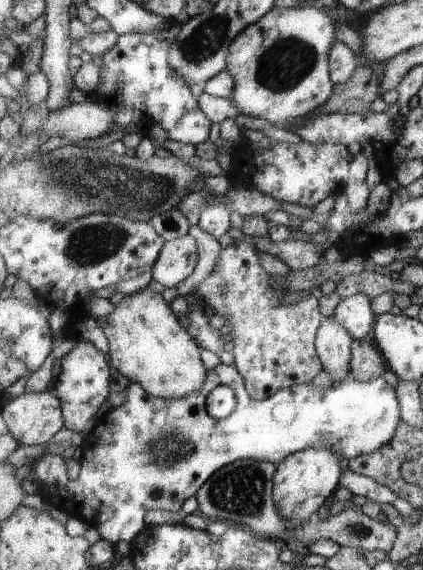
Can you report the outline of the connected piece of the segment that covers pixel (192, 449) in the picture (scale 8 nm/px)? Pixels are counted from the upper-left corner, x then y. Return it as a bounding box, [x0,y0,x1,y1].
[28,363,402,544]

